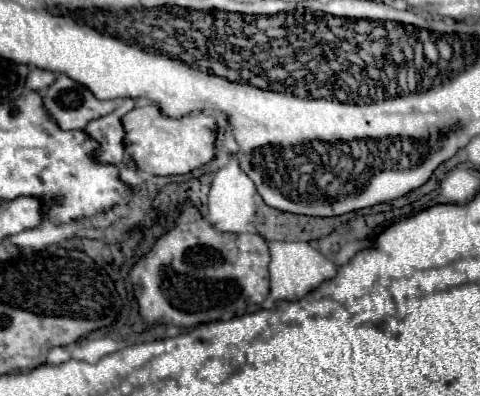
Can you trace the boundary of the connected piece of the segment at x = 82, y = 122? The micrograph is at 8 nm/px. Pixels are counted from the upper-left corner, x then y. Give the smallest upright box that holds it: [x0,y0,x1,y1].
[40,74,116,130]

